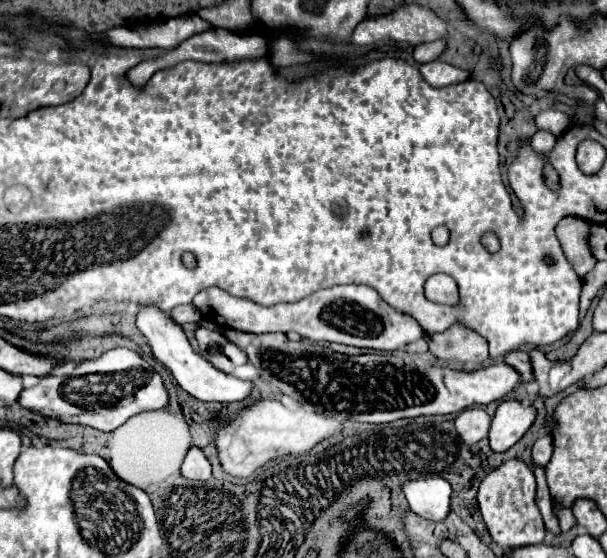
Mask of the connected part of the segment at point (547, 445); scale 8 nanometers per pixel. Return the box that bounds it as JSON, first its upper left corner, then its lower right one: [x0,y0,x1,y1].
[532,435,553,468]

